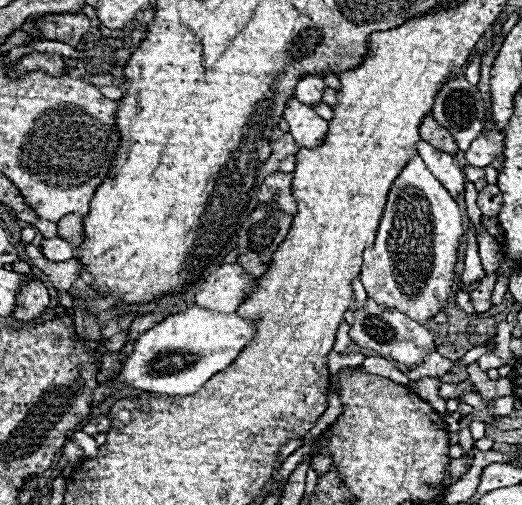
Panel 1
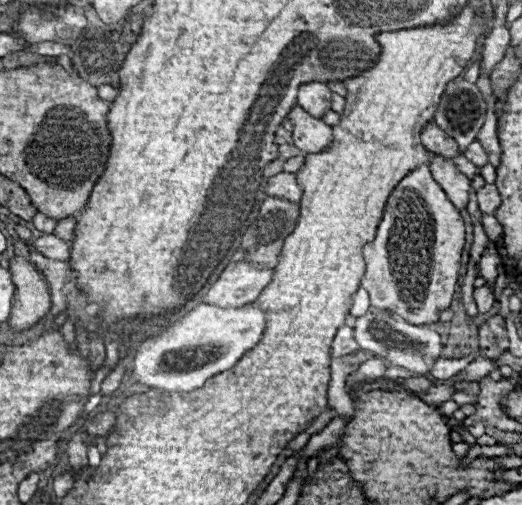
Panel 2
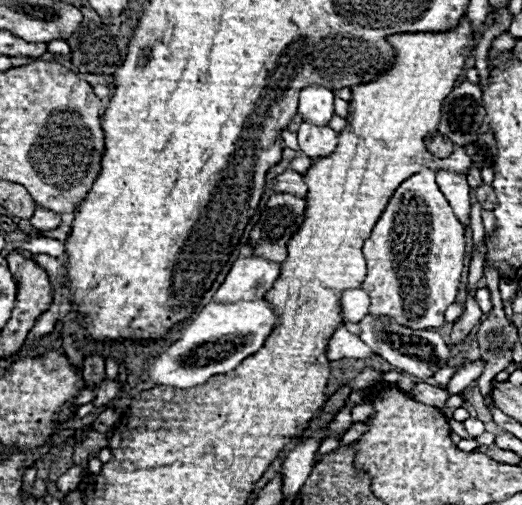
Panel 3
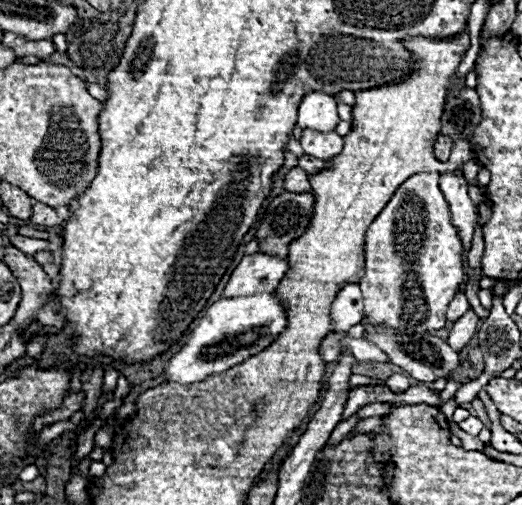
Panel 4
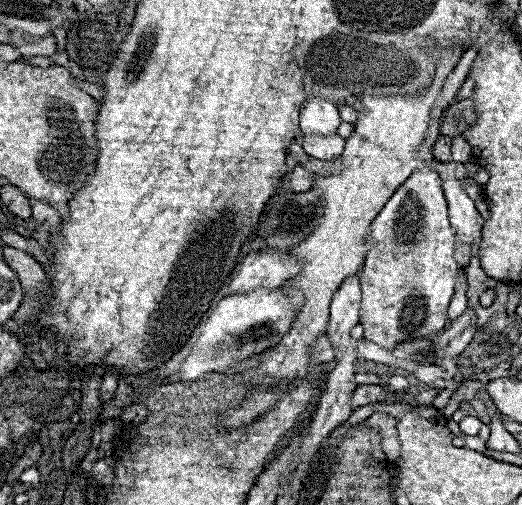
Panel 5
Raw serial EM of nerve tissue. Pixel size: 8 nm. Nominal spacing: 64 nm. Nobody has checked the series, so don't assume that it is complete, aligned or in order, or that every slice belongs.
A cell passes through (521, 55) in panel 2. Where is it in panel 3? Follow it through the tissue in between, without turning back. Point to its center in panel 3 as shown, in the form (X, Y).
(521, 51)

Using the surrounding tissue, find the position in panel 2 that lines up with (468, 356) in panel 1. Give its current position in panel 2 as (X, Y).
(468, 356)

